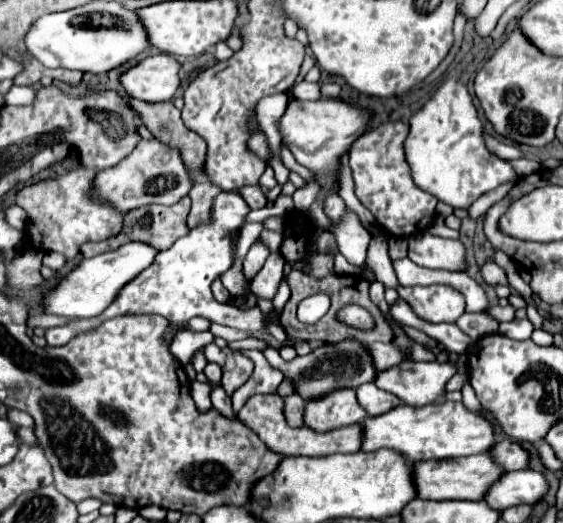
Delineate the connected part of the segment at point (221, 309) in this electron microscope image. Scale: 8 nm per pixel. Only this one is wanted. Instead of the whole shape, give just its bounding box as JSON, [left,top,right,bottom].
[45,191,286,345]

